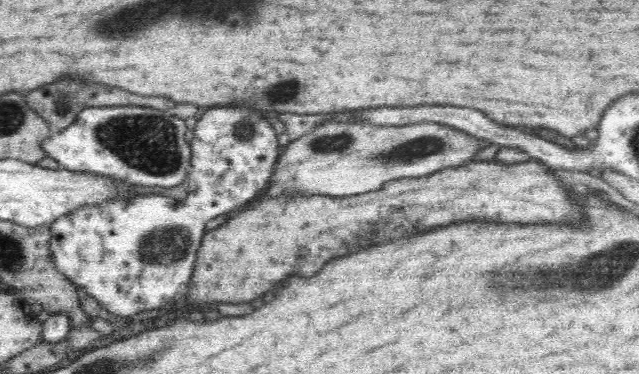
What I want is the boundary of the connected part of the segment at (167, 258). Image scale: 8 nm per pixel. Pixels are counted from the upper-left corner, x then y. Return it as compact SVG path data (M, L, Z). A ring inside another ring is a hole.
M216 106L205 110L193 129L191 170L187 177L188 196L174 200L162 194L138 195L130 199L108 199L98 205L78 207L49 224L51 264L58 274L73 283L82 294L92 297L118 319L143 310L160 309L172 302L182 286L190 283L196 252L206 232L206 222L260 197L274 164L281 155L278 134L252 106Z

